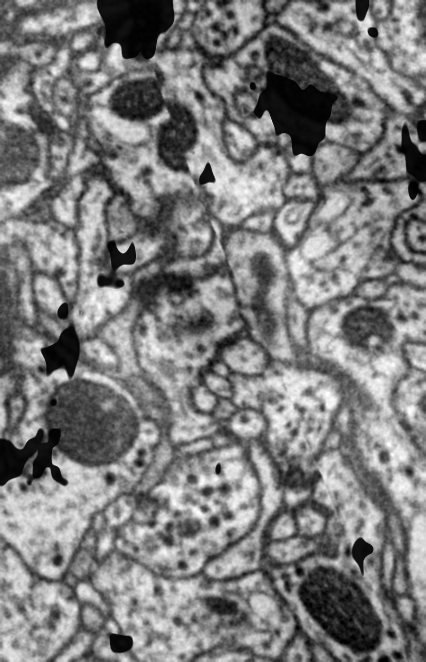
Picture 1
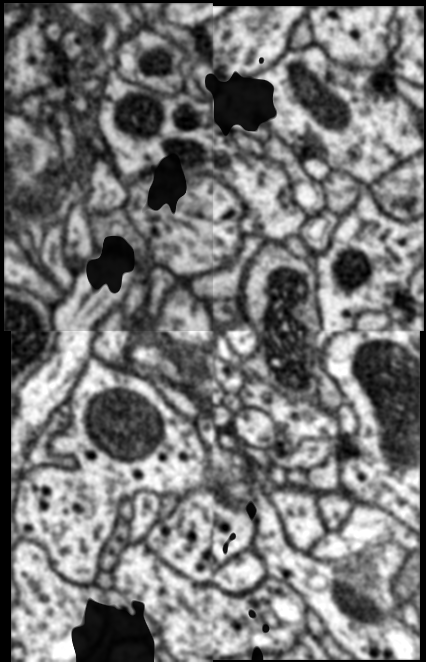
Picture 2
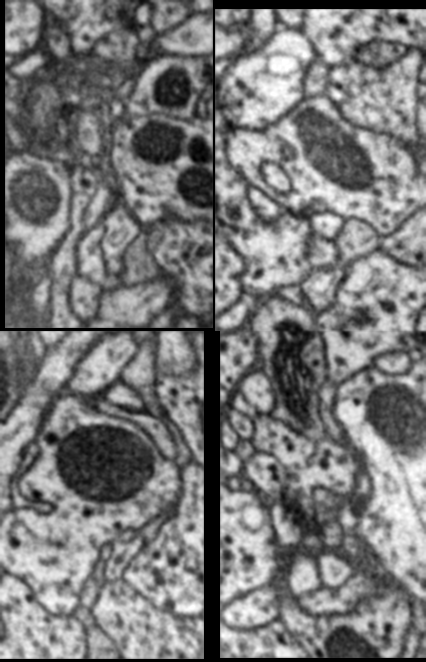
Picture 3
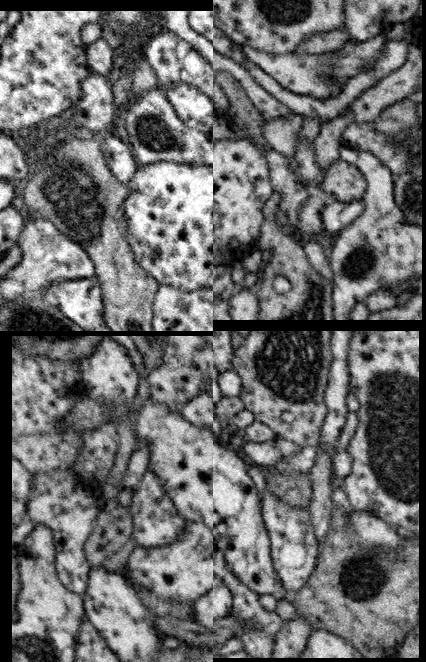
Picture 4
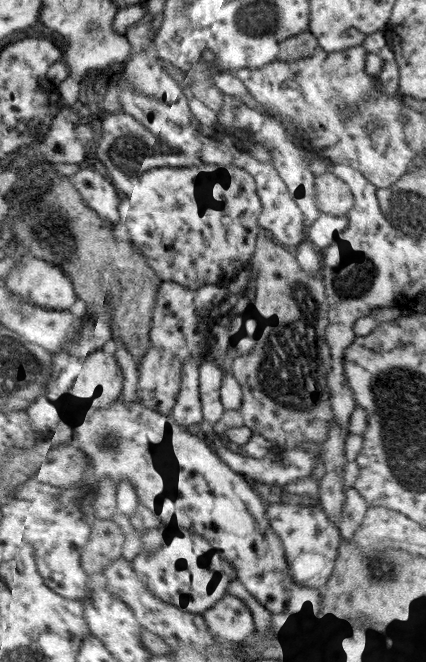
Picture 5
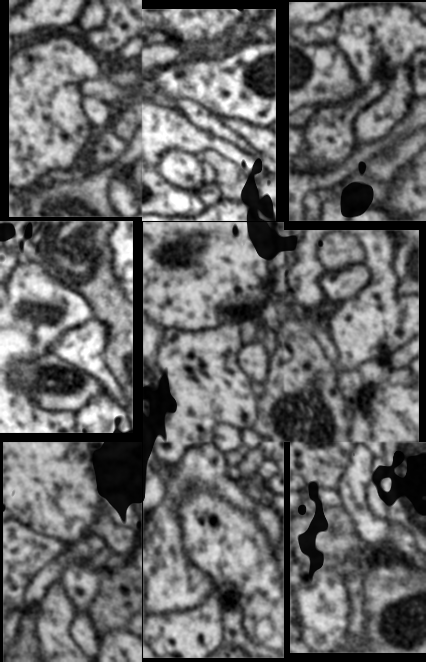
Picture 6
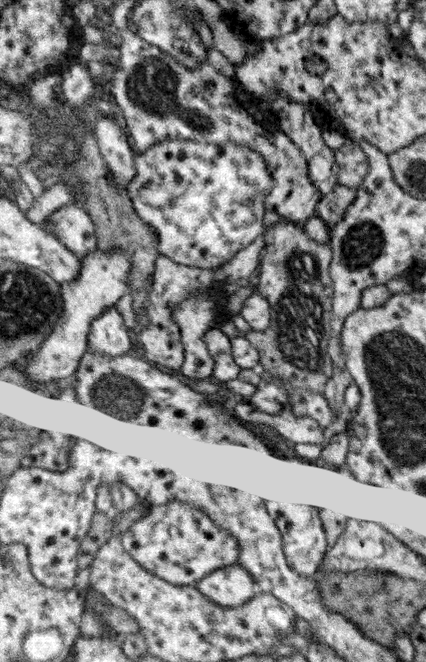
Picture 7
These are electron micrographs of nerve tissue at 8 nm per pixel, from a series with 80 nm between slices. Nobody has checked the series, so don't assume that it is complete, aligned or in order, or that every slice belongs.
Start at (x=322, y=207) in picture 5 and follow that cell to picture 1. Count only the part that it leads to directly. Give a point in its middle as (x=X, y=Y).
(x=331, y=162)

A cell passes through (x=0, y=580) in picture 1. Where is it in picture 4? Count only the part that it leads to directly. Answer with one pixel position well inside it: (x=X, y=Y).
(x=30, y=655)

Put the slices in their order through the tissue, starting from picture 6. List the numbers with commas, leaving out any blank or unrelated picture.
6, 4, 5, 7, 2, 3, 1

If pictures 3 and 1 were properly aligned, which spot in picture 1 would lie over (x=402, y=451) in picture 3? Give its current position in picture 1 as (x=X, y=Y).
(x=374, y=367)

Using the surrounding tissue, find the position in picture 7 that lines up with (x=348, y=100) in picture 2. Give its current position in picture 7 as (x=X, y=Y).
(x=363, y=70)

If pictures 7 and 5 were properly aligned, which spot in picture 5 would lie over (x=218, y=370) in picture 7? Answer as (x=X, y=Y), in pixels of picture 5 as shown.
(x=207, y=410)

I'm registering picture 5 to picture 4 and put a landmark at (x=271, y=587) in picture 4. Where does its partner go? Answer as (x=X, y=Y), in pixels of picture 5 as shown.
(x=290, y=605)

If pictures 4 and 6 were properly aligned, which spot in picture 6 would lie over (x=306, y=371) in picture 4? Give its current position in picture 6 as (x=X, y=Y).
(x=316, y=434)

